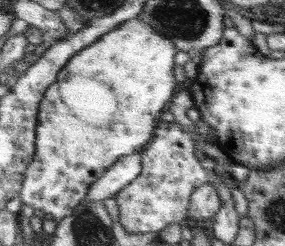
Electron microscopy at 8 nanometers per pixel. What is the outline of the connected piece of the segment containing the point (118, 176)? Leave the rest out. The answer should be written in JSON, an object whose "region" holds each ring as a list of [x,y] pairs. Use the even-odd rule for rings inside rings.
{"region":[[[139,153],[124,156],[117,163],[112,164],[99,180],[92,183],[88,195],[84,199],[103,202],[111,196],[116,196],[127,184],[133,182],[141,171]]]}

